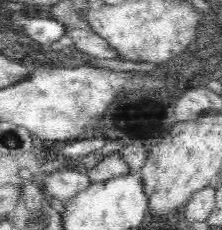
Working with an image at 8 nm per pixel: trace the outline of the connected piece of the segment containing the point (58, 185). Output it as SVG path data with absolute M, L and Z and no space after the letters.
M76 169L47 174L42 179L44 191L41 192L43 192L43 195L59 200L63 206L72 196L78 195L91 183L87 175L81 174Z

